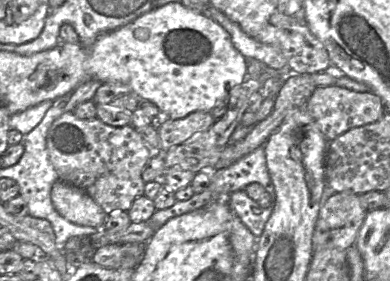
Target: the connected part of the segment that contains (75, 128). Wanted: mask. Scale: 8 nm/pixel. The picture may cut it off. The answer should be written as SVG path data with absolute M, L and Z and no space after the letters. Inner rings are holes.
M66 112L53 122L48 131L47 151L59 179L84 190L107 216L114 211L128 212L133 202L143 196L146 183L142 179L142 172L153 151L131 125L114 127L97 117L82 120L73 112Z

